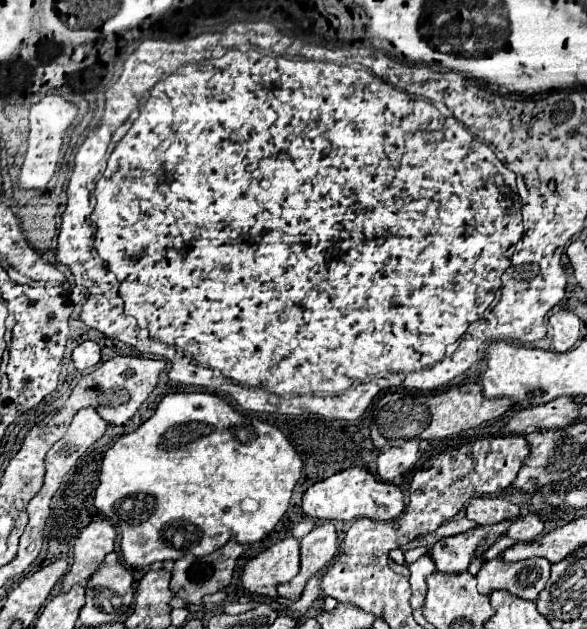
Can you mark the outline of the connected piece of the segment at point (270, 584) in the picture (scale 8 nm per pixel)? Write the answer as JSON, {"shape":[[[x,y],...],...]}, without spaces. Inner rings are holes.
{"shape":[[[294,537],[274,543],[258,557],[250,559],[242,573],[242,583],[252,595],[276,599],[276,585],[294,579],[300,571],[300,543]]]}

